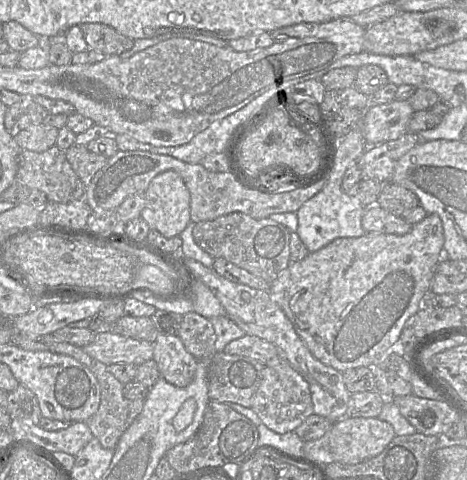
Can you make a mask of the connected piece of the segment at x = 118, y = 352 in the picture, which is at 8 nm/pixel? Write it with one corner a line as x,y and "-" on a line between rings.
111,331
96,334
95,340
83,349
89,356
107,366
117,363
139,366
152,360
154,352
152,341
138,340

